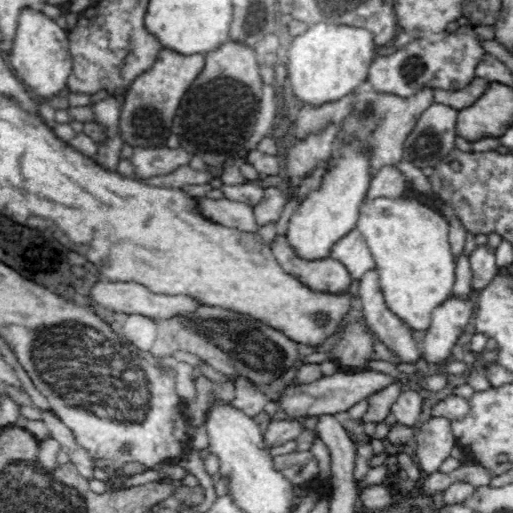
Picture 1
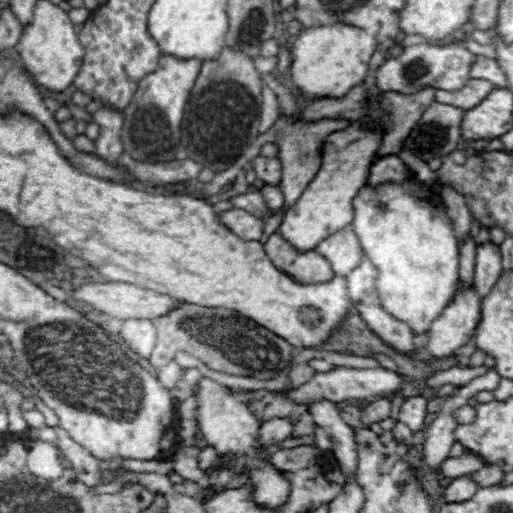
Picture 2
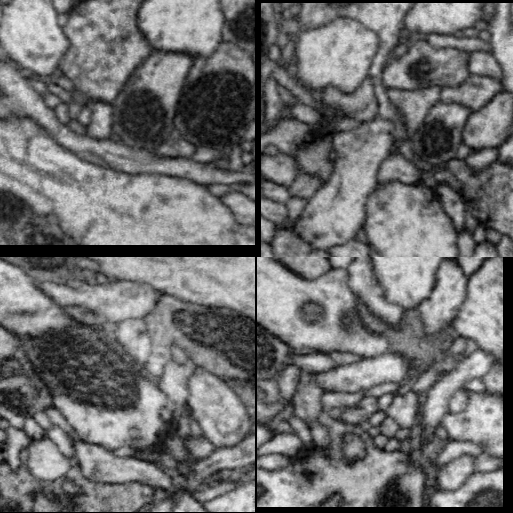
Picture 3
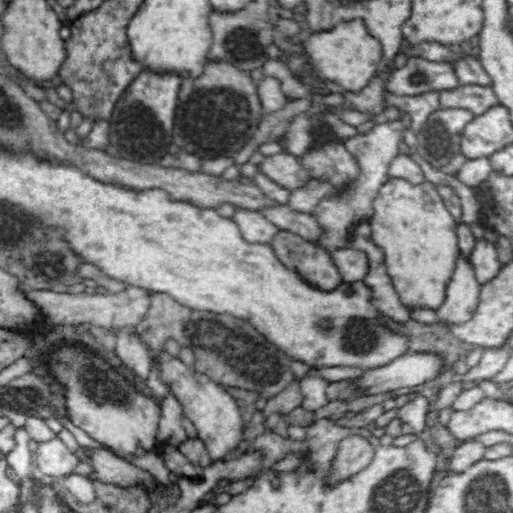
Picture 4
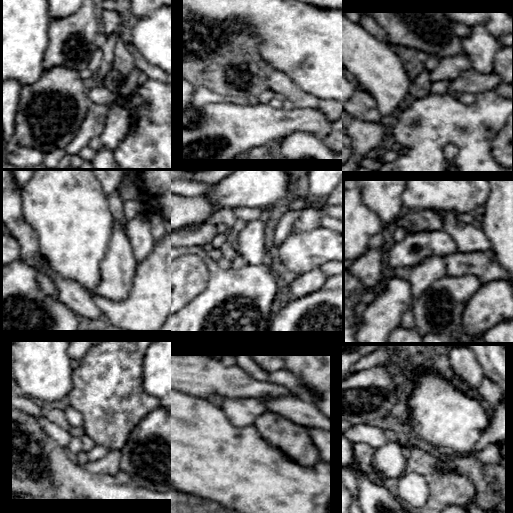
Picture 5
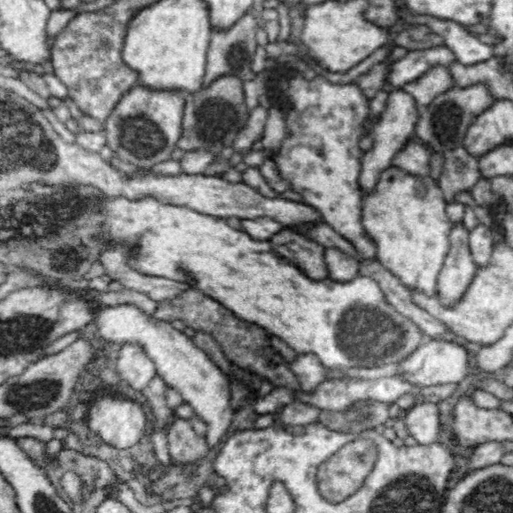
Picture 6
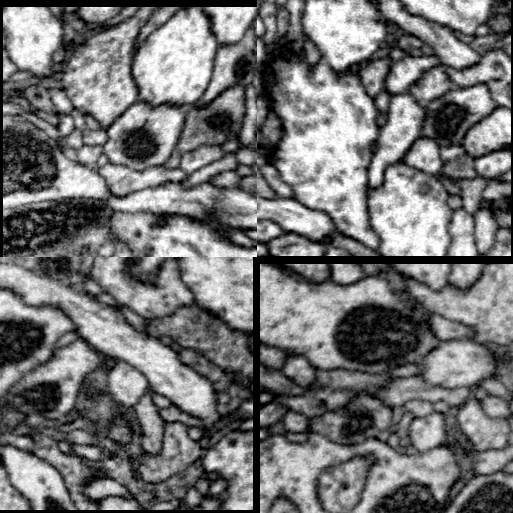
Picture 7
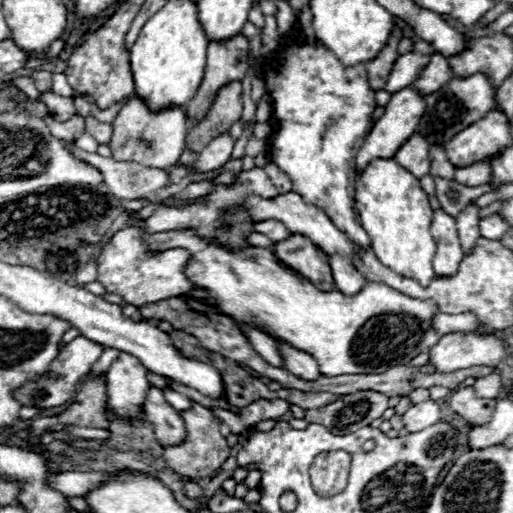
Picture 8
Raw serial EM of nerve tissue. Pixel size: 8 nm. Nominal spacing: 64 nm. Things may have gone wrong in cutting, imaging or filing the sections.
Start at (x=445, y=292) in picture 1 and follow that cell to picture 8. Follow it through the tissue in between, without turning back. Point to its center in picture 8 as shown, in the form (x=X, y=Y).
(x=395, y=211)

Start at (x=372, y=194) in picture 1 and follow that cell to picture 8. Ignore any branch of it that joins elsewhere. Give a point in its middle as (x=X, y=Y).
(x=414, y=155)

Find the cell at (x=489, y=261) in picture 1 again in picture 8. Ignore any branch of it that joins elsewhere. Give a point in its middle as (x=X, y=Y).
(x=467, y=223)

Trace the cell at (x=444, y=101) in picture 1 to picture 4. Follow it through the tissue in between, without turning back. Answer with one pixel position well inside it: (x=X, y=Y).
(x=478, y=100)

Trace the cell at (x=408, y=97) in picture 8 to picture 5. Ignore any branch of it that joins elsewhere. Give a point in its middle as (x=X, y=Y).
(x=382, y=317)

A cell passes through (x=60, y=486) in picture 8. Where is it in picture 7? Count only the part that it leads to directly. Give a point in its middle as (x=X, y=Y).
(x=98, y=491)

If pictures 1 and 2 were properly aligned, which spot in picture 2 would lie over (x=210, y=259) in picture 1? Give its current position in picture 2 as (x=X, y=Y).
(x=214, y=264)

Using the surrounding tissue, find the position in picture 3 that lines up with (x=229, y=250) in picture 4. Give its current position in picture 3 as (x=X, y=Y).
(x=226, y=236)

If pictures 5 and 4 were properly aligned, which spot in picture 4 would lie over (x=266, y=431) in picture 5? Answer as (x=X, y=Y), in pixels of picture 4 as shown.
(x=283, y=251)

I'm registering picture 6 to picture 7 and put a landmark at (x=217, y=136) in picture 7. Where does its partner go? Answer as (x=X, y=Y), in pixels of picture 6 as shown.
(x=215, y=134)

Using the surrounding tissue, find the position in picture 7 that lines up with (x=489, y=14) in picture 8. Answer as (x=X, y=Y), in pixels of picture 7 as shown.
(x=488, y=24)

